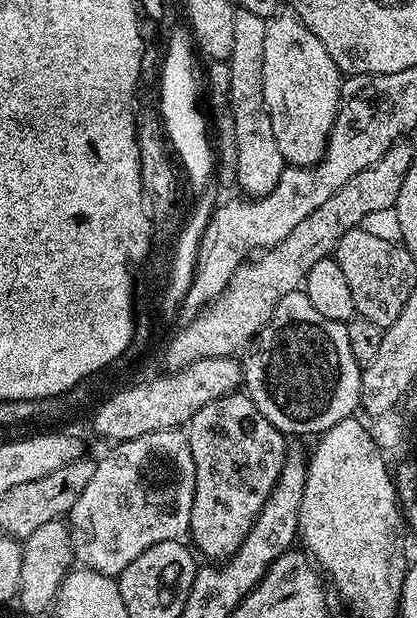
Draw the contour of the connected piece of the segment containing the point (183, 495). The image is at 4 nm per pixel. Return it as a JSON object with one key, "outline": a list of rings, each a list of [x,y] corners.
{"outline":[[[177,428],[141,434],[141,438],[124,440],[112,448],[115,449],[103,461],[100,459],[96,463],[93,478],[89,478],[89,486],[85,486],[77,502],[73,502],[69,527],[75,560],[82,567],[117,578],[125,566],[129,566],[133,558],[141,558],[149,546],[157,546],[157,542],[183,540],[190,533],[195,467],[187,433]]]}

